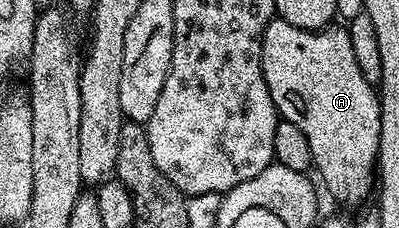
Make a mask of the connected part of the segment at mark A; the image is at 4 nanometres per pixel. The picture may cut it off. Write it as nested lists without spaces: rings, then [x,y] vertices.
[[[271,18],[262,37],[262,71],[279,115],[304,132],[308,148],[312,148],[313,169],[318,169],[327,192],[338,202],[358,206],[369,194],[371,197],[376,186],[382,104],[379,91],[364,80],[360,64],[356,64],[349,29],[338,25],[342,24],[331,24],[323,30],[305,30],[288,24],[283,18]]]

